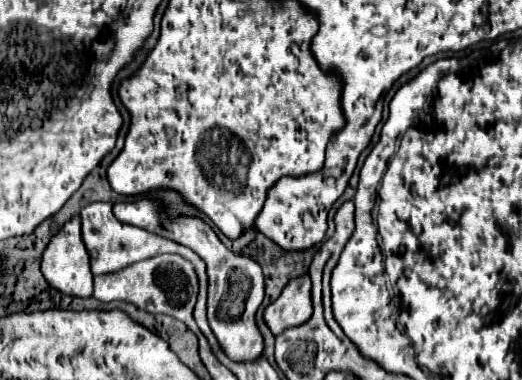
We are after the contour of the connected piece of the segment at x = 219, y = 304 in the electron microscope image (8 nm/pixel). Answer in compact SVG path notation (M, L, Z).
M140 199L140 201L128 201L128 203L114 203L114 217L122 223L146 229L154 235L172 239L180 245L190 247L194 253L198 253L206 263L208 273L208 323L212 333L216 335L222 351L232 361L252 361L260 359L264 355L264 339L262 333L256 327L256 311L264 299L264 277L260 271L260 265L244 255L232 253L208 227L204 221L196 217L176 217L164 219L164 213L160 213L160 203L152 199Z

